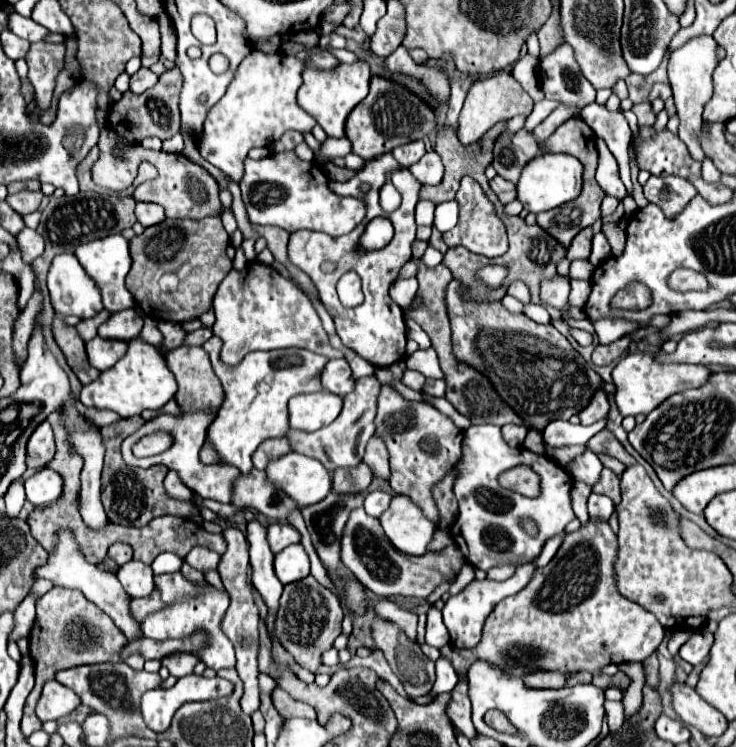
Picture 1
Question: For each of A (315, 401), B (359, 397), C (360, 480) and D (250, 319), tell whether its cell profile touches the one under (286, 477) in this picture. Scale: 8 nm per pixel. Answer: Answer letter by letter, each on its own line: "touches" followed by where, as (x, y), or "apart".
A: apart
B: touches (314, 458)
C: touches (331, 482)
D: apart

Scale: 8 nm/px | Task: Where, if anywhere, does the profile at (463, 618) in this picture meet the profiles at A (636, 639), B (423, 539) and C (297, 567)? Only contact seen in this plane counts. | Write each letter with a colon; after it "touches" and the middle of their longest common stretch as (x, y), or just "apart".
A: touches (490, 613)
B: apart
C: apart

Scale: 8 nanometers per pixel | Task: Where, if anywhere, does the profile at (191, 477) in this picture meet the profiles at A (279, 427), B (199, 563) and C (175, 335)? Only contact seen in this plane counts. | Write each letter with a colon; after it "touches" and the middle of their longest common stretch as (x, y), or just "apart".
A: touches (232, 466)
B: apart
C: apart

